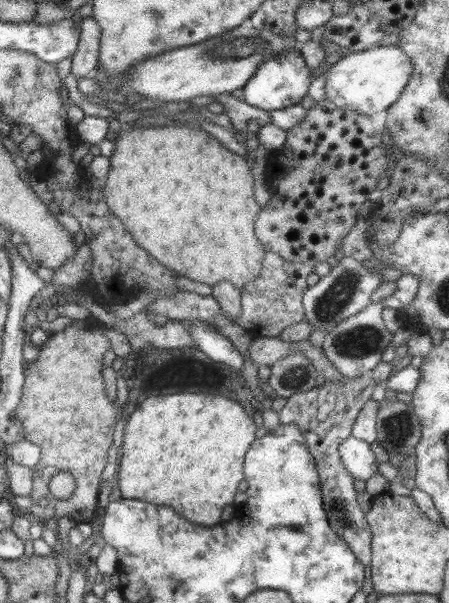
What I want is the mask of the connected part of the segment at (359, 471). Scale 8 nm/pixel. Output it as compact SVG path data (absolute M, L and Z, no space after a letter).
M349 435L345 440L341 440L337 448L343 468L349 473L352 479L366 482L377 472L378 462L376 461L370 445L353 438Z

